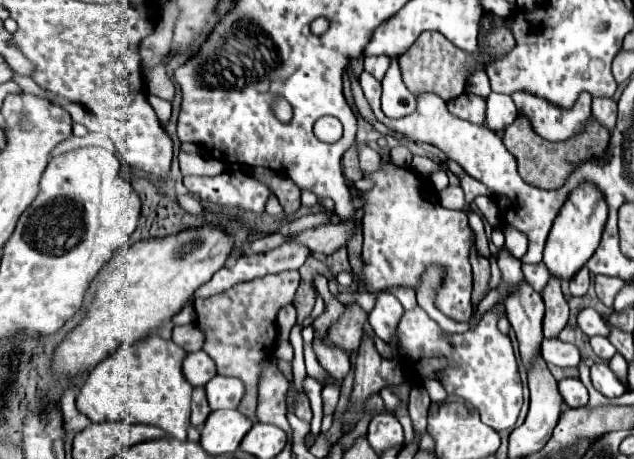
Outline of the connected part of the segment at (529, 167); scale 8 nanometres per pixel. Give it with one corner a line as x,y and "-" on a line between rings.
517,115
517,119
503,129
501,139
505,147
509,149
509,153
517,159
523,181
539,189
559,189
563,181
567,179
567,173
571,173
571,169
575,169
579,161
585,161
587,157
601,157
605,153
607,137
609,137
609,131
595,117
589,117
581,133
565,141
547,141
535,133
531,121
525,115

